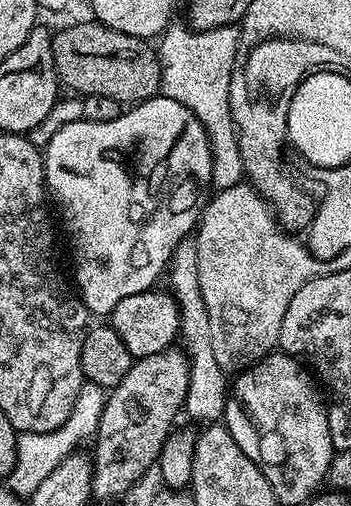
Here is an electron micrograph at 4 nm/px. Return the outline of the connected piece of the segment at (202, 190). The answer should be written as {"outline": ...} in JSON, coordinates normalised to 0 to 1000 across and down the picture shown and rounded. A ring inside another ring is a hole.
{"outline":[[[442,188],[427,198],[405,198],[348,219],[328,241],[259,241],[248,235],[191,241],[157,265],[140,271],[140,279],[123,287],[123,314],[128,318],[128,370],[137,385],[151,387],[174,401],[174,427],[185,433],[185,451],[197,457],[197,482],[208,488],[208,545],[217,575],[231,595],[242,599],[242,611],[276,628],[308,626],[350,597],[350,589],[373,589],[373,581],[427,575],[447,551],[462,551],[464,540],[479,532],[481,516],[493,510],[496,494],[521,480],[527,466],[558,453],[584,405],[601,387],[607,362],[607,298],[595,287],[595,267],[581,249],[556,233],[521,202],[499,202],[499,194],[476,194],[464,188]]]}

